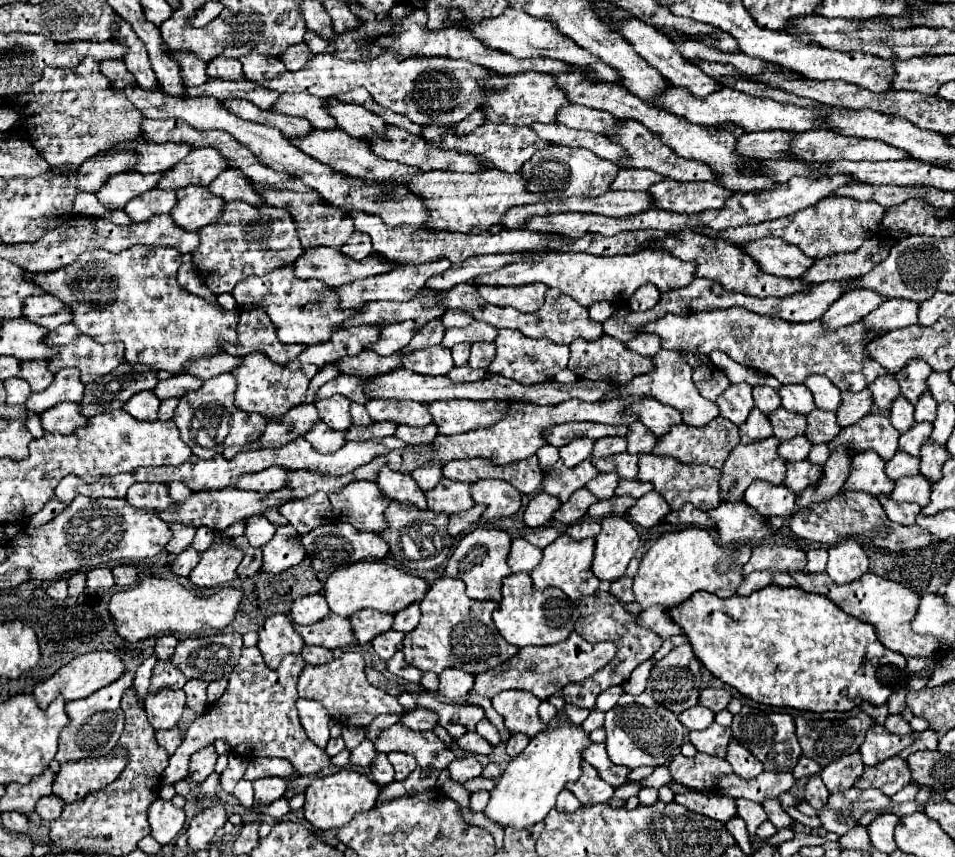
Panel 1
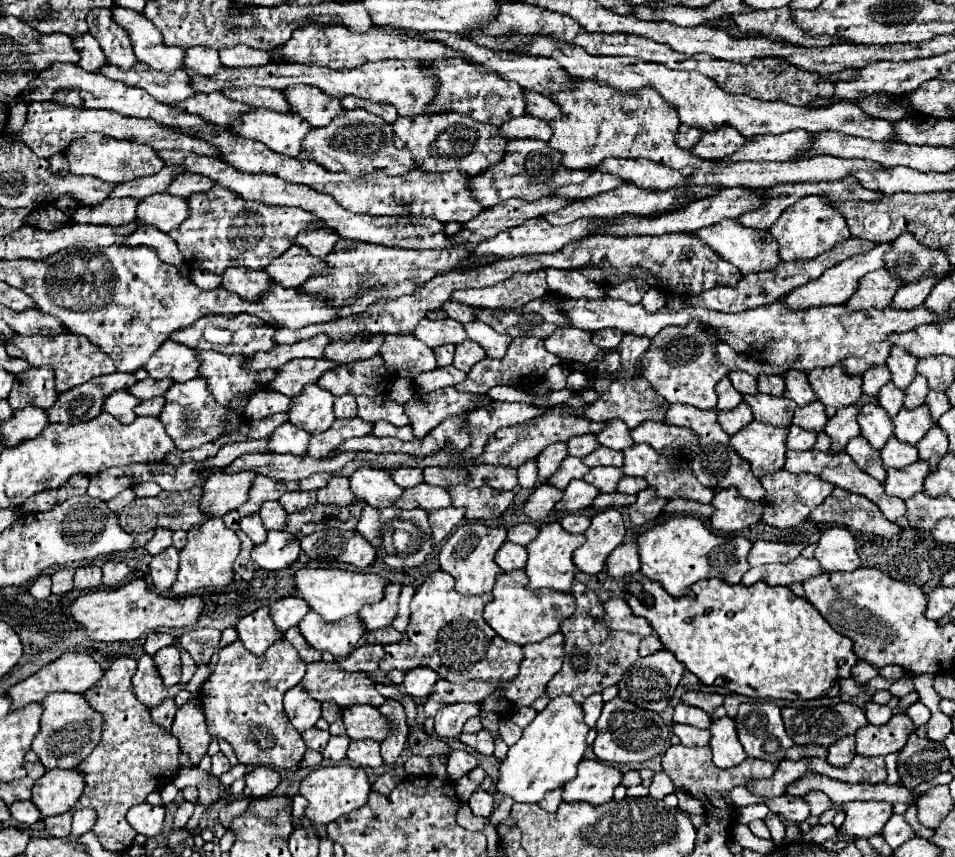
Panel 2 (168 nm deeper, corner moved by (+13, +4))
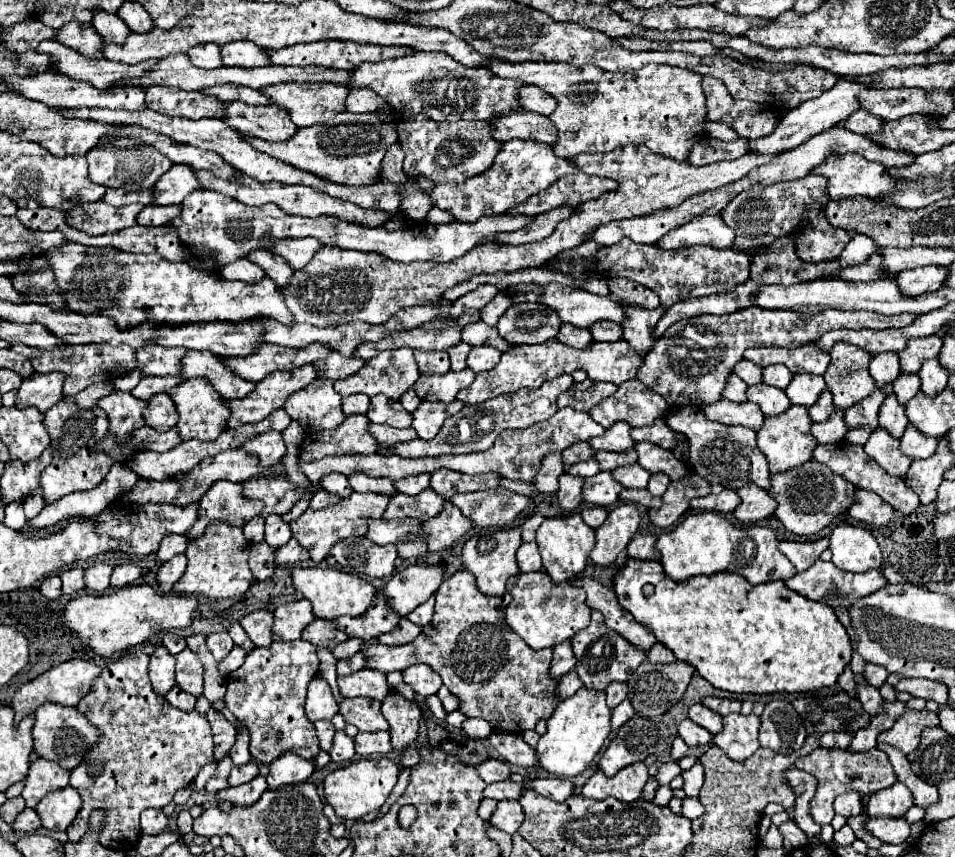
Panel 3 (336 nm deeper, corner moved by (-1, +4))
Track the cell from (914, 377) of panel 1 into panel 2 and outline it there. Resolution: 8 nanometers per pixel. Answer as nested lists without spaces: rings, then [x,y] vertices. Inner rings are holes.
[[[892,347],[886,365],[888,365],[890,373],[892,373],[892,383],[898,389],[902,389],[902,391],[908,389],[908,385],[916,377],[916,363],[918,363],[918,359],[908,355],[902,347]]]

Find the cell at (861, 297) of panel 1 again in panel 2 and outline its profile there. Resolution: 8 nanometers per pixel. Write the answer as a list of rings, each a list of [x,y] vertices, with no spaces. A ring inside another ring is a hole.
[[[886,269],[872,271],[860,279],[860,287],[856,287],[852,299],[844,303],[848,311],[860,309],[886,309],[900,287],[896,275],[890,275]]]

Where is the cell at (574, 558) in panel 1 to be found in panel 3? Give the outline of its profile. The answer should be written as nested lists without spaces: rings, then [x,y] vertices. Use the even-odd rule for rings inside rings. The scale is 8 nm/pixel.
[[[580,513],[548,517],[538,527],[536,543],[540,547],[540,555],[542,555],[542,563],[544,563],[546,573],[552,577],[554,583],[562,583],[562,581],[568,581],[584,571],[588,553],[594,547],[594,529],[582,521]]]

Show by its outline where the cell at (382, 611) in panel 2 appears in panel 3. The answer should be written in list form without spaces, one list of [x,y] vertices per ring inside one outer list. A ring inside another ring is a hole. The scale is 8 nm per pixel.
[[[410,565],[392,575],[384,593],[390,599],[390,607],[406,617],[412,609],[416,609],[430,595],[434,595],[442,581],[442,565]]]

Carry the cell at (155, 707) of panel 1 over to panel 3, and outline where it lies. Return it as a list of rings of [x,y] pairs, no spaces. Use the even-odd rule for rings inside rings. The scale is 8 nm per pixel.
[[[158,647],[150,655],[150,665],[148,665],[148,675],[152,689],[158,695],[166,695],[174,687],[174,657],[166,651],[166,647]]]

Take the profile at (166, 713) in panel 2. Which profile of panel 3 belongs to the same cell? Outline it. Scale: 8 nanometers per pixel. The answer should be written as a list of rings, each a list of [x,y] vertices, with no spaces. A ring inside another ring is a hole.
[[[174,685],[174,687],[168,691],[166,699],[168,699],[174,707],[178,707],[178,709],[182,709],[182,711],[192,711],[192,709],[194,709],[194,703],[196,703],[196,697],[194,697],[194,695],[188,695],[188,693],[182,691],[178,685]]]

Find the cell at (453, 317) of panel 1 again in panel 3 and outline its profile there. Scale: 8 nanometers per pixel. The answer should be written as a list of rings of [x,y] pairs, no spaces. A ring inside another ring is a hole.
[[[502,291],[502,295],[496,295],[496,299],[490,301],[490,303],[482,309],[482,321],[488,323],[488,325],[496,325],[498,319],[500,319],[500,315],[502,315],[508,307],[512,307],[510,295],[506,295],[506,293]]]

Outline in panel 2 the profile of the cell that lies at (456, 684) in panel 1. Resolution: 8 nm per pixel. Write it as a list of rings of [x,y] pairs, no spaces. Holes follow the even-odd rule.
[[[416,667],[412,671],[406,673],[404,679],[404,691],[412,697],[428,697],[432,687],[438,683],[440,675],[436,675],[436,671],[432,671],[430,667]]]

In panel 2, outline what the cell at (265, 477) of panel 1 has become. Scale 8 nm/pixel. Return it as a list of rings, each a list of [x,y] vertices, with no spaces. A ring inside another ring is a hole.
[[[216,471],[212,473],[204,483],[204,499],[200,501],[200,507],[210,517],[224,517],[228,511],[238,509],[248,495],[248,487],[252,485],[252,479],[256,475],[248,471],[240,473],[226,473]]]

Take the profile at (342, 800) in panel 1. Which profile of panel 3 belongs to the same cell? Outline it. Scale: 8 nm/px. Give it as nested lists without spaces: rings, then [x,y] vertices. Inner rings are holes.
[[[380,757],[380,759],[360,759],[360,761],[352,761],[336,771],[332,771],[326,779],[324,779],[324,793],[326,793],[326,801],[334,807],[338,817],[344,817],[348,821],[358,821],[362,819],[366,813],[370,811],[378,811],[386,797],[392,793],[396,781],[398,781],[398,763],[388,759],[388,757]]]

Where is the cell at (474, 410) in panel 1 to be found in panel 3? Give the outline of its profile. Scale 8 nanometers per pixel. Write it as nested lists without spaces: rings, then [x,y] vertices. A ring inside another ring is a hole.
[[[422,401],[418,409],[412,413],[412,427],[416,429],[416,435],[420,439],[434,439],[444,421],[452,415],[456,415],[464,407],[462,401],[452,401],[452,403],[432,403],[432,401]]]

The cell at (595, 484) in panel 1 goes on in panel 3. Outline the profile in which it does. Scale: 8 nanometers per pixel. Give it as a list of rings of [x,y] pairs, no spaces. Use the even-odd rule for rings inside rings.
[[[638,463],[626,465],[626,467],[618,467],[614,469],[614,479],[618,479],[624,487],[628,489],[644,489],[648,485],[650,473],[646,473],[646,469],[642,469]]]

